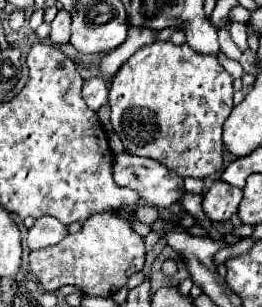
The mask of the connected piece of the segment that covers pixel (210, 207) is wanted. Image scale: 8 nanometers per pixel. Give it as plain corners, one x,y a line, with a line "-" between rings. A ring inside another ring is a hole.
215,181
203,197
203,213
211,221
229,221
231,215
237,213
241,199
241,189
223,181

